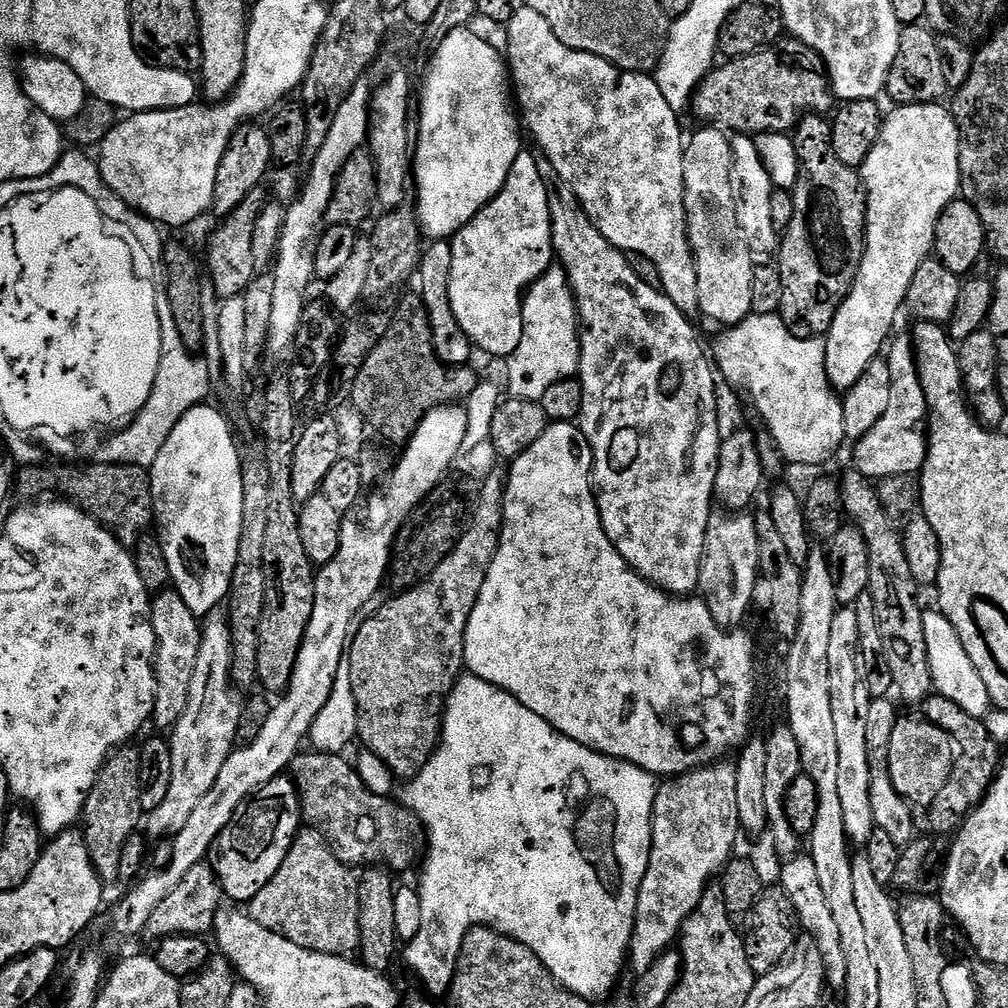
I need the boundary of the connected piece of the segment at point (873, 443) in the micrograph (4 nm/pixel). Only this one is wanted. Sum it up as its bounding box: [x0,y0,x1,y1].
[854,380,927,480]

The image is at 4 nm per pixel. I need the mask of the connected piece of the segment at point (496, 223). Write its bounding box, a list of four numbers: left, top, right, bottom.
[448,150,553,358]

